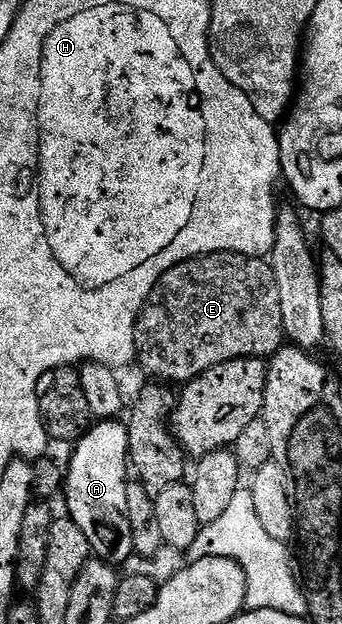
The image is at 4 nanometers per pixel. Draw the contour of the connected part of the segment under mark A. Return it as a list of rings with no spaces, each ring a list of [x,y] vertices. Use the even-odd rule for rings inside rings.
[[[98,421],[77,440],[70,467],[64,471],[64,500],[69,518],[84,529],[91,552],[105,563],[119,565],[132,559],[132,524],[128,521],[128,456],[130,432],[122,421]]]

